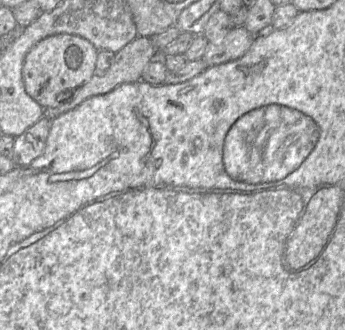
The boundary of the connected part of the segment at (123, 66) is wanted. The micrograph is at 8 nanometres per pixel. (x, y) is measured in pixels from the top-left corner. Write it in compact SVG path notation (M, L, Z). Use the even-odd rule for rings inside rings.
M137 36L115 53L113 63L103 75L94 74L89 81L77 88L72 97L61 106L43 108L42 117L53 120L90 97L106 94L124 83L140 81L145 67L158 55L159 51L149 37Z

